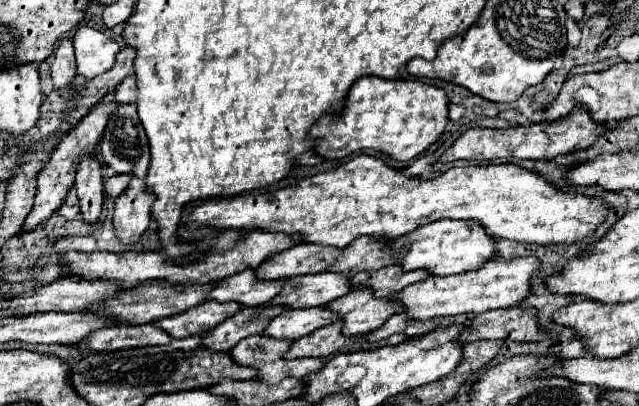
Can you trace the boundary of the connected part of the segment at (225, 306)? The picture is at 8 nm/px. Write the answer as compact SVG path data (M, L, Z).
M205 301L179 315L159 319L159 321L155 321L155 325L177 339L183 339L183 337L191 337L191 335L203 335L205 331L223 323L227 317L233 317L239 309L241 309L241 305L235 301L229 301L229 303Z

